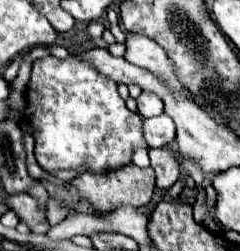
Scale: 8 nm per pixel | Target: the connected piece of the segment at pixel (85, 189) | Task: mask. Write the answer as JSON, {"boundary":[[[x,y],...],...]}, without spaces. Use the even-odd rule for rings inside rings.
{"boundary":[[[126,164],[118,170],[104,172],[104,174],[84,172],[82,176],[72,180],[72,186],[68,190],[64,190],[60,198],[66,202],[66,206],[72,206],[72,202],[76,202],[76,198],[84,198],[84,200],[92,202],[92,206],[96,206],[96,210],[106,214],[106,212],[116,210],[116,206],[122,206],[122,204],[144,206],[150,202],[152,192],[154,192],[154,170],[150,166],[138,168],[134,164]]]}

